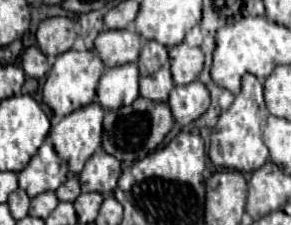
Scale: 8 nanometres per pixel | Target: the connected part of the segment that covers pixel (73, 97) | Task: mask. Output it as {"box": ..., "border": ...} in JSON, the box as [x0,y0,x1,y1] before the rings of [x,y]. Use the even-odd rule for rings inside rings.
{"box":[43,50,105,116],"border":[[[67,50],[65,54],[59,54],[55,64],[51,66],[51,70],[47,74],[47,80],[43,86],[43,102],[57,116],[67,116],[79,108],[91,104],[95,98],[95,90],[97,90],[101,74],[103,74],[103,68],[105,66],[101,62],[101,58],[89,50],[83,50],[83,52]]]}

